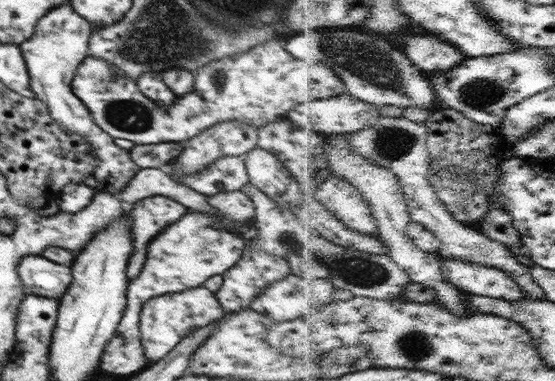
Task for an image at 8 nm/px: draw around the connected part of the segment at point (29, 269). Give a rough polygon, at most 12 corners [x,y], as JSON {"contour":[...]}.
{"contour":[[42,255],[21,258],[27,293],[59,299],[71,267]]}

